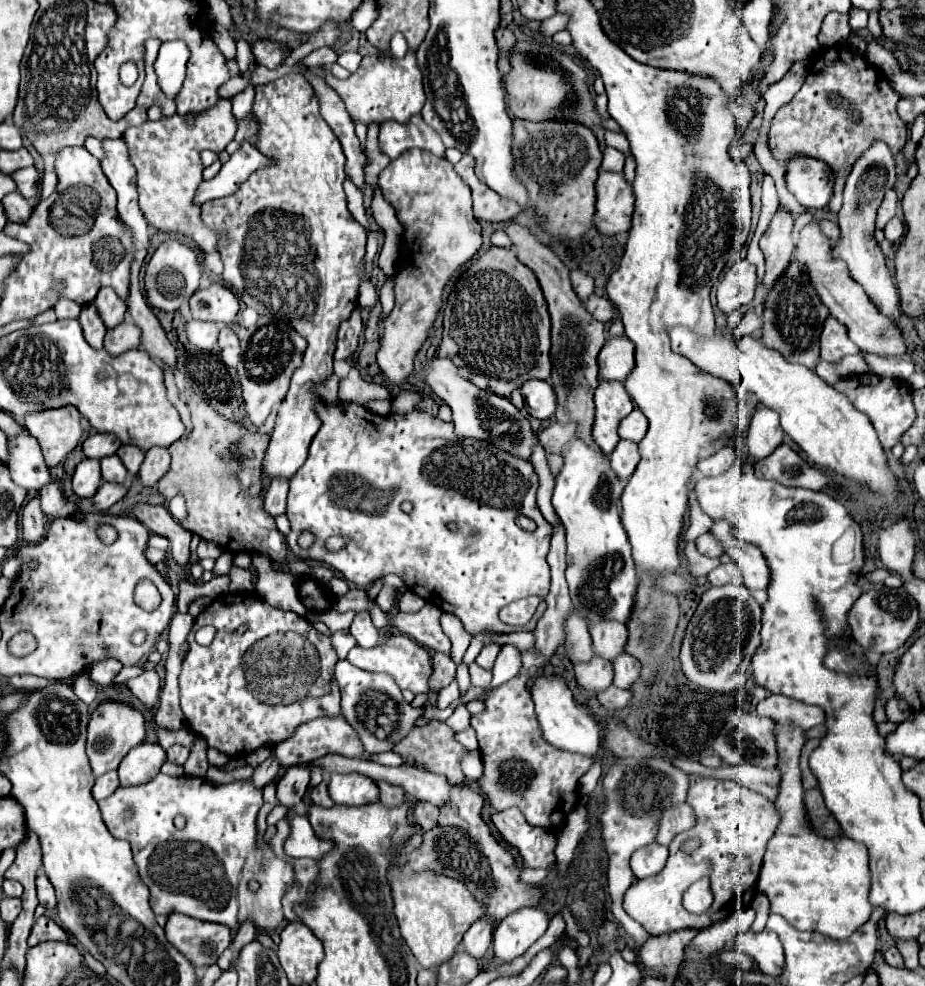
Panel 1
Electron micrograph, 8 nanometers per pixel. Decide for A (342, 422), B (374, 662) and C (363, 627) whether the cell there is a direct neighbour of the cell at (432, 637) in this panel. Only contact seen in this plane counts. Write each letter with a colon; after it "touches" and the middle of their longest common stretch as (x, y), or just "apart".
A: touches (435, 605)
B: touches (411, 638)
C: touches (373, 622)

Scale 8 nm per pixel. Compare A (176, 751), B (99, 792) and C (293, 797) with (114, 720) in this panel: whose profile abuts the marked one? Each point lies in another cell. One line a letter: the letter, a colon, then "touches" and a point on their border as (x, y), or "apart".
A: apart
B: touches (106, 772)
C: apart

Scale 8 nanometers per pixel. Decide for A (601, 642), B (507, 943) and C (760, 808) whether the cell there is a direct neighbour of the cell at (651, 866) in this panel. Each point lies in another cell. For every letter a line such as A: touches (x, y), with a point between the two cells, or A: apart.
A: apart
B: apart
C: touches (657, 872)

